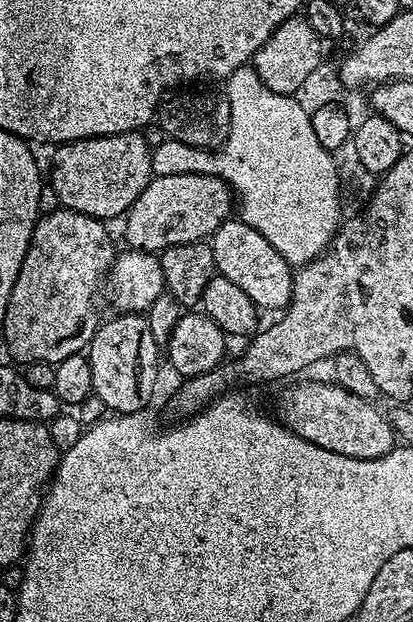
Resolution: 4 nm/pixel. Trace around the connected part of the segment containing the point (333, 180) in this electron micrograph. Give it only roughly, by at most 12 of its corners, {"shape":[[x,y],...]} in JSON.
{"shape":[[252,65],[220,149],[166,137],[153,172],[210,174],[293,268],[343,221],[334,155]]}

